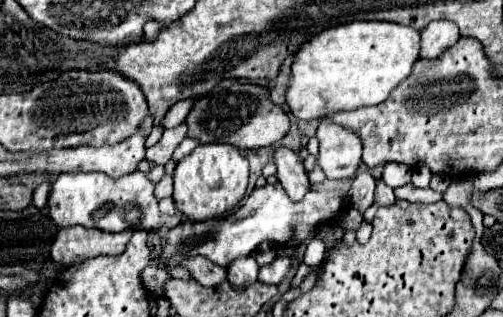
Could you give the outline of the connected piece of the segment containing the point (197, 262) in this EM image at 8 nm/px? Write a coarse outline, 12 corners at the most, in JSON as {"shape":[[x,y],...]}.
{"shape":[[206,257],[184,259],[190,275],[204,287],[226,281],[226,269]]}

